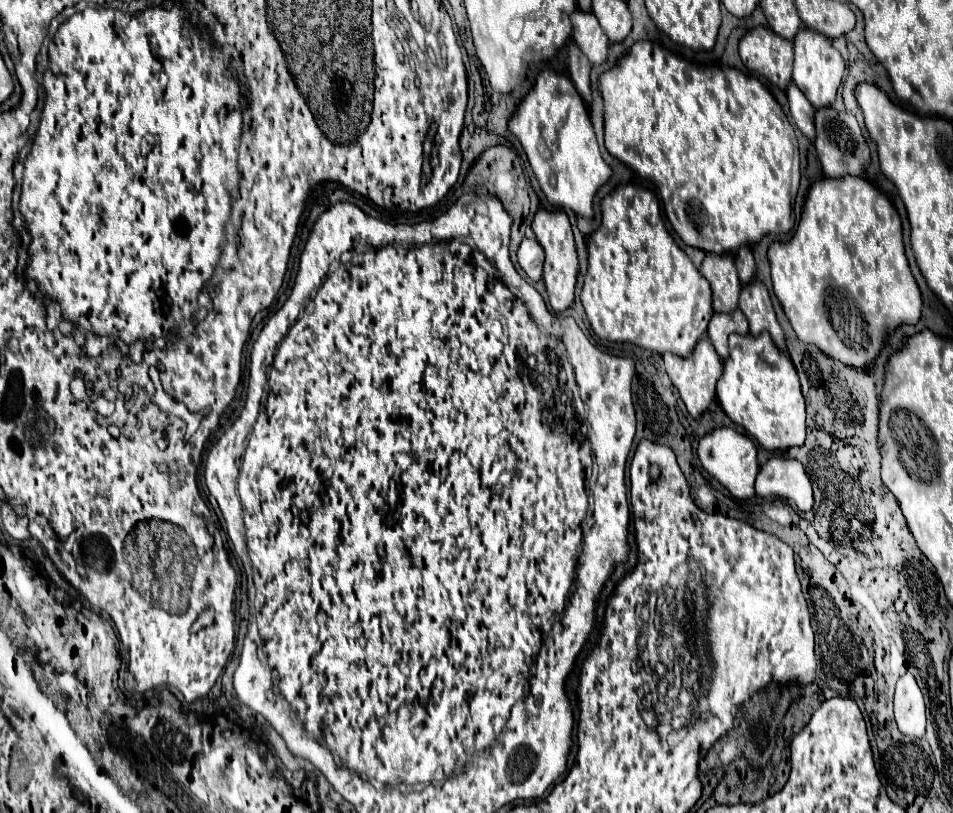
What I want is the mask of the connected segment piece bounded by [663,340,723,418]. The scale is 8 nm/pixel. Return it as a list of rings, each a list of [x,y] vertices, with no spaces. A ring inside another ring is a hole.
[[[699,340],[695,350],[691,352],[689,358],[679,358],[677,354],[671,354],[671,352],[665,352],[663,354],[663,362],[665,362],[665,370],[671,378],[671,382],[675,384],[675,388],[679,390],[689,414],[693,418],[699,418],[701,412],[711,404],[711,400],[715,398],[715,384],[721,376],[721,370],[723,370],[723,364],[721,364],[721,358],[719,354],[715,352],[713,344],[709,340]]]

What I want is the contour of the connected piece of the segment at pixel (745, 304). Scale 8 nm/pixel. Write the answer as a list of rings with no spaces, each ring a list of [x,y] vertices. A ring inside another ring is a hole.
[[[753,280],[751,284],[745,284],[741,288],[739,308],[747,316],[753,336],[759,336],[763,330],[767,330],[771,334],[771,338],[775,338],[775,344],[781,350],[785,350],[783,330],[775,318],[775,310],[771,304],[769,290],[761,280]]]

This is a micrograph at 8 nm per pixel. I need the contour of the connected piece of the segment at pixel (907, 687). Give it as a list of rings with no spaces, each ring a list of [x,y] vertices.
[[[905,674],[897,680],[893,702],[895,702],[895,722],[901,734],[917,740],[925,738],[927,706],[923,692],[911,674]]]

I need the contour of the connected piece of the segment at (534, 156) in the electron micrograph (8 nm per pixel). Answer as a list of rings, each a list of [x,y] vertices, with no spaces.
[[[555,70],[539,72],[535,84],[509,118],[509,132],[521,142],[545,198],[555,206],[567,206],[575,214],[591,218],[593,196],[609,180],[611,168],[601,158],[587,104],[573,82]]]

